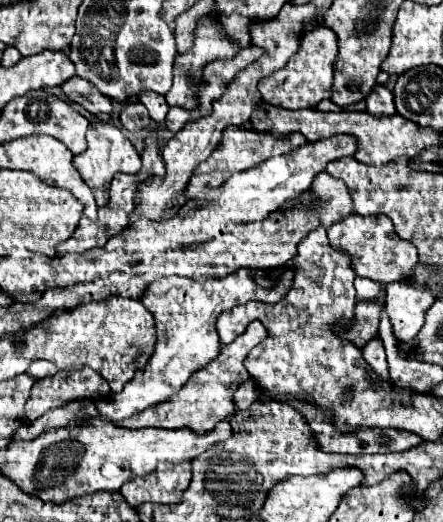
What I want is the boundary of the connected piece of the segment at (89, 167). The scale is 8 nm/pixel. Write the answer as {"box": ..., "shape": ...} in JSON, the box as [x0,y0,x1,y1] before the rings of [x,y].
{"box":[74,121,140,205],"shape":[[[100,121],[92,123],[88,127],[88,131],[86,131],[86,141],[88,141],[88,149],[74,157],[74,167],[82,175],[84,183],[94,191],[96,203],[98,205],[106,205],[108,203],[108,187],[110,187],[110,181],[112,181],[112,175],[116,171],[138,173],[140,171],[140,155],[134,149],[134,145],[126,139],[122,129],[112,125],[112,123],[100,123]]]}

